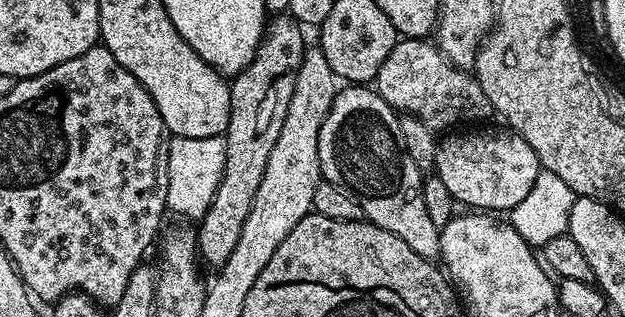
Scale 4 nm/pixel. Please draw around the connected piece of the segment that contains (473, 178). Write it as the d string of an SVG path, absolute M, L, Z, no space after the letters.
M452 131L448 137L436 146L435 176L446 183L453 201L472 211L511 211L515 205L522 203L523 197L534 187L534 179L542 172L540 160L534 155L530 143L522 139L517 133L503 131L504 133L468 133L472 131Z

